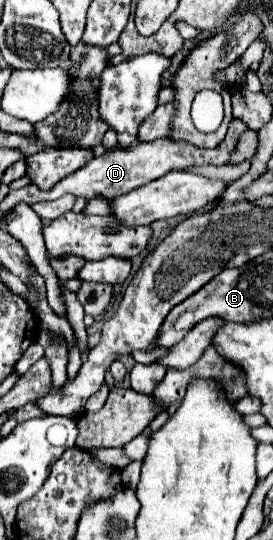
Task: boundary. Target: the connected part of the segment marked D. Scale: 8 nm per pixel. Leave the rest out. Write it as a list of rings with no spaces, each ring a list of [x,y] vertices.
[[[233,120],[227,132],[227,144],[219,144],[217,148],[197,148],[193,144],[187,142],[173,142],[169,138],[161,138],[155,142],[147,142],[147,144],[137,144],[131,146],[129,150],[115,150],[115,152],[105,152],[97,158],[93,158],[89,164],[85,164],[83,168],[79,168],[79,172],[69,174],[67,178],[59,180],[59,184],[55,184],[55,188],[51,188],[47,192],[47,200],[57,200],[63,194],[73,194],[73,196],[83,196],[85,200],[91,200],[95,196],[107,196],[107,198],[117,198],[127,194],[129,190],[139,188],[141,184],[149,184],[151,180],[157,180],[159,176],[165,176],[171,170],[181,170],[181,168],[189,168],[189,166],[203,166],[203,164],[227,164],[235,142],[239,138],[239,134],[247,130],[247,126],[243,126],[241,122]]]

